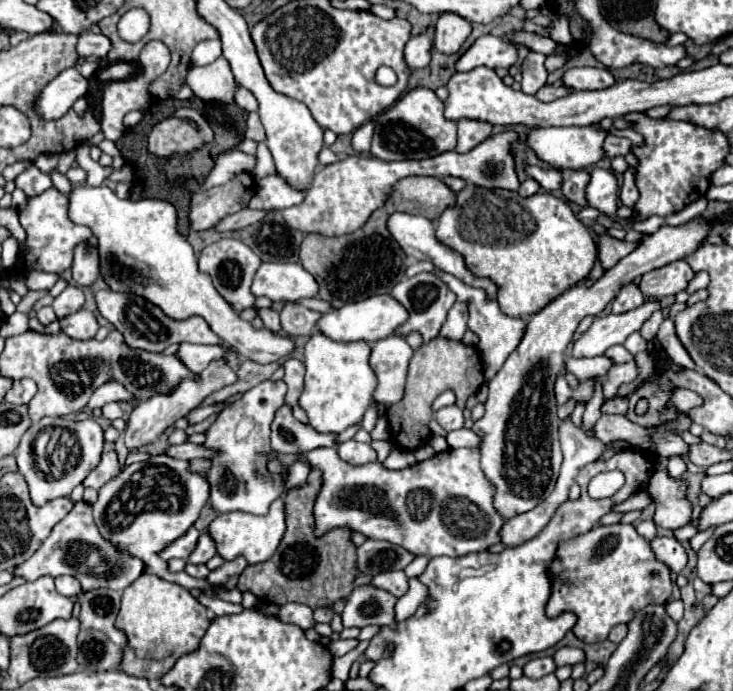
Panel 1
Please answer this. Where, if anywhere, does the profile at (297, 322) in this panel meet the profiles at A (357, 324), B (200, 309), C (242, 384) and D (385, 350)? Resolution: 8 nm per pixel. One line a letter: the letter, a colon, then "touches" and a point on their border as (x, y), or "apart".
A: touches (317, 320)
B: touches (288, 335)
C: apart
D: apart

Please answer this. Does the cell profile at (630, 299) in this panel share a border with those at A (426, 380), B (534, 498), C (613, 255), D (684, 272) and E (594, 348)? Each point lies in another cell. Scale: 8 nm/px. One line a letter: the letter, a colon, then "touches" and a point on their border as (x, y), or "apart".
A: apart
B: touches (621, 290)
C: apart
D: touches (641, 292)
E: touches (629, 310)

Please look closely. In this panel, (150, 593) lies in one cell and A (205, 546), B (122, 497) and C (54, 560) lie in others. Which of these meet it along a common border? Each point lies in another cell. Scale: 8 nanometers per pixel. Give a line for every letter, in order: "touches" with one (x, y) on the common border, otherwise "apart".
A: apart
B: touches (167, 580)
C: touches (132, 581)

